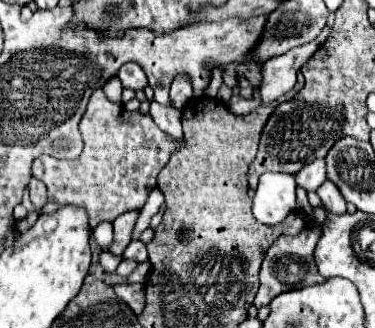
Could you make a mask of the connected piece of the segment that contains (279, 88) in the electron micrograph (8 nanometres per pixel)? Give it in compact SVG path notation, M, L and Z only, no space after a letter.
M326 26L316 40L304 44L302 48L292 48L282 56L274 56L262 64L262 82L258 86L258 94L262 106L278 100L286 92L290 92L296 84L298 70L312 58L312 54L326 42L330 34L330 26Z

